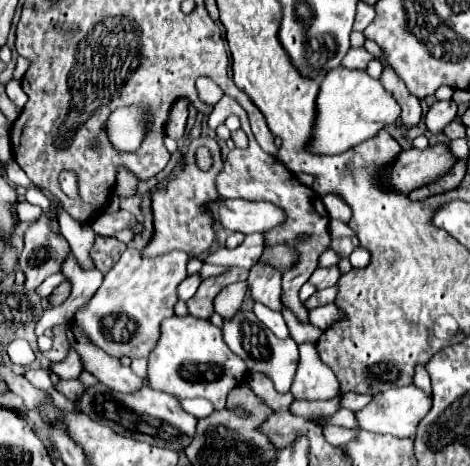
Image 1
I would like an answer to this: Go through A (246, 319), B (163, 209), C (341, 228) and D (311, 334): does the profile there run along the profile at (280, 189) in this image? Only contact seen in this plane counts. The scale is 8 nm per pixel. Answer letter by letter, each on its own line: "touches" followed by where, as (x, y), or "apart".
A: apart
B: touches (215, 179)
C: touches (329, 229)
D: touches (295, 316)

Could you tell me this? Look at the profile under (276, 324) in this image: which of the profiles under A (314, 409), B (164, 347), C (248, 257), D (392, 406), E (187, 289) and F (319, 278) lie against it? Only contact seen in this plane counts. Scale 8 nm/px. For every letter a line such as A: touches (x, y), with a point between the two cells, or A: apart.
A: apart
B: apart
C: apart
D: apart
E: apart
F: apart

